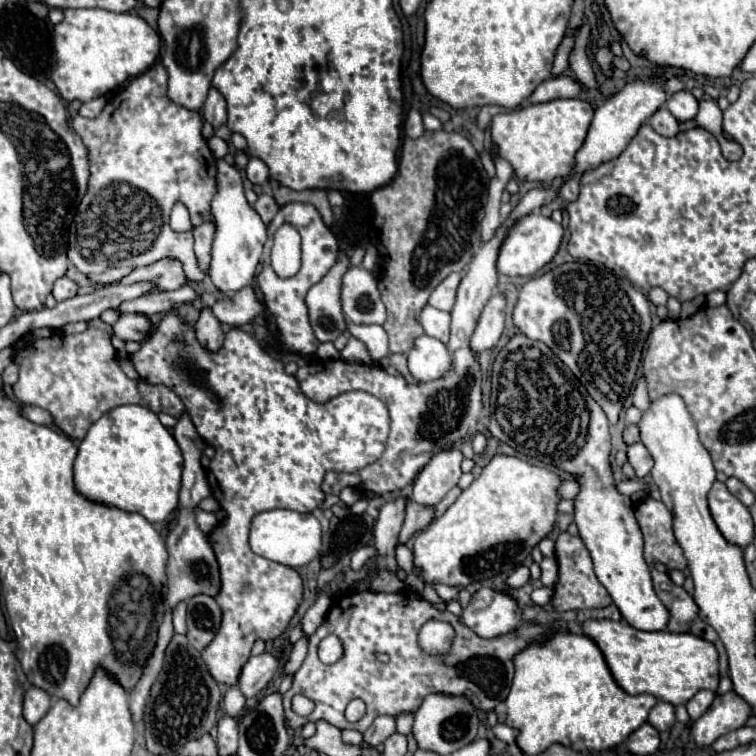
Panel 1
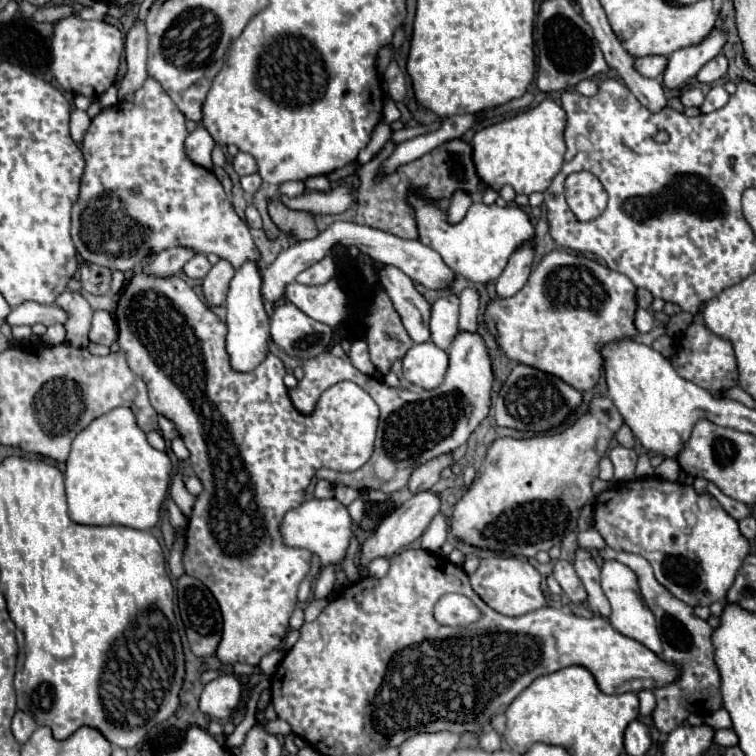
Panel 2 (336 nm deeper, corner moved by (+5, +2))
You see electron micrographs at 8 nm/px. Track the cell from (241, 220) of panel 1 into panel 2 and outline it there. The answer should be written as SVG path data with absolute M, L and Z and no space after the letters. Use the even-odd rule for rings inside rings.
M245 261L231 279L229 293L227 293L227 353L231 357L231 365L237 371L251 371L265 359L269 353L267 339L269 339L269 319L261 299L261 275L255 261Z

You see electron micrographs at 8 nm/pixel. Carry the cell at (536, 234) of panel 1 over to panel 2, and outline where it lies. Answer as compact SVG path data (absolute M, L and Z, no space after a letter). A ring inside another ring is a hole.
M409 195L409 203L413 205L417 215L421 243L435 249L455 273L463 275L473 283L495 281L503 273L511 253L535 237L535 227L531 225L529 215L513 203L505 207L473 203L465 219L457 225L449 225L447 213L443 213L431 203L421 201L417 195Z

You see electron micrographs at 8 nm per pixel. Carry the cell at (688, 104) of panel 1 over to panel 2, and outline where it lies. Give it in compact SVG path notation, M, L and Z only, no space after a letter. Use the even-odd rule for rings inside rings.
M687 89L681 93L681 103L683 107L701 107L703 103L703 93L701 89Z

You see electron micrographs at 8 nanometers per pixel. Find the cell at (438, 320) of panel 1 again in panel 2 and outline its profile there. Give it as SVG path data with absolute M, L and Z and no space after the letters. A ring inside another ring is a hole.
M383 267L379 271L379 279L383 287L387 289L393 307L401 315L401 321L411 335L415 343L425 343L431 339L429 331L429 315L431 315L431 305L425 301L425 297L415 289L413 281L399 271L397 267Z

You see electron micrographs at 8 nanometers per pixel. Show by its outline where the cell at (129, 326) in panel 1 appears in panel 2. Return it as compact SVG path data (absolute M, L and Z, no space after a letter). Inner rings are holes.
M95 311L93 313L93 325L89 331L89 341L111 345L117 339L117 325L109 311Z

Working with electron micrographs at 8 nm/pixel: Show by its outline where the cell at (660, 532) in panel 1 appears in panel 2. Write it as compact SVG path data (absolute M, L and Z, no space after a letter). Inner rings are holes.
M659 477L635 479L603 491L595 499L593 511L593 527L611 549L645 557L655 571L655 579L691 607L723 601L737 569L749 555L749 541L741 535L737 519L711 493L697 493L693 485Z

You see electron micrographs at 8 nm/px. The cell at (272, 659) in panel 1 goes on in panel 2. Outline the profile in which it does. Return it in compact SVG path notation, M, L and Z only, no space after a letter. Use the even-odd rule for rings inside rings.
M221 675L205 685L199 701L199 709L217 719L229 719L239 705L241 683L235 675Z

